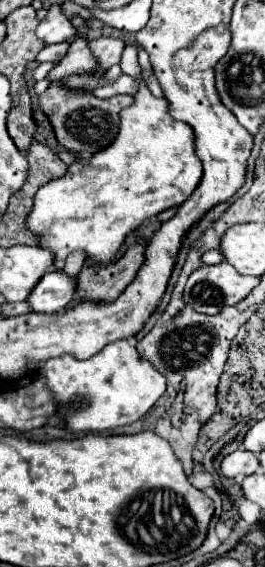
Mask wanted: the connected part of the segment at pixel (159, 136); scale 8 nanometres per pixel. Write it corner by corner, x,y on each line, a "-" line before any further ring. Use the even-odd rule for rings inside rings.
127,44
123,52
121,70
129,76
139,80
139,92
135,94
133,106
121,112
121,126
119,134
111,146
91,156
79,156
67,170
63,178
53,178
51,182
43,184
33,198
33,208
27,214
27,230
39,240
41,248
49,248
53,252
53,268
61,270
65,258
81,250
87,254
89,260
97,264
107,264
117,254
125,238
135,232
145,220
157,216
159,212
183,204
203,176
201,160
193,150
193,130
189,124
183,124
167,114
167,102
163,98
155,98
149,88
141,82
141,72
137,64
137,46

